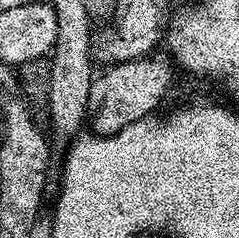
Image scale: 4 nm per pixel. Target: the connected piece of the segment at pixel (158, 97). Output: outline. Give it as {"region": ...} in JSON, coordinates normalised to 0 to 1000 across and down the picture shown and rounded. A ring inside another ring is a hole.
{"region":[[[611,235],[552,244],[527,261],[477,261],[393,324],[377,361],[364,513],[397,563],[477,563],[565,504],[598,504],[644,475],[640,462],[707,395],[724,361],[732,277],[703,239]]]}

